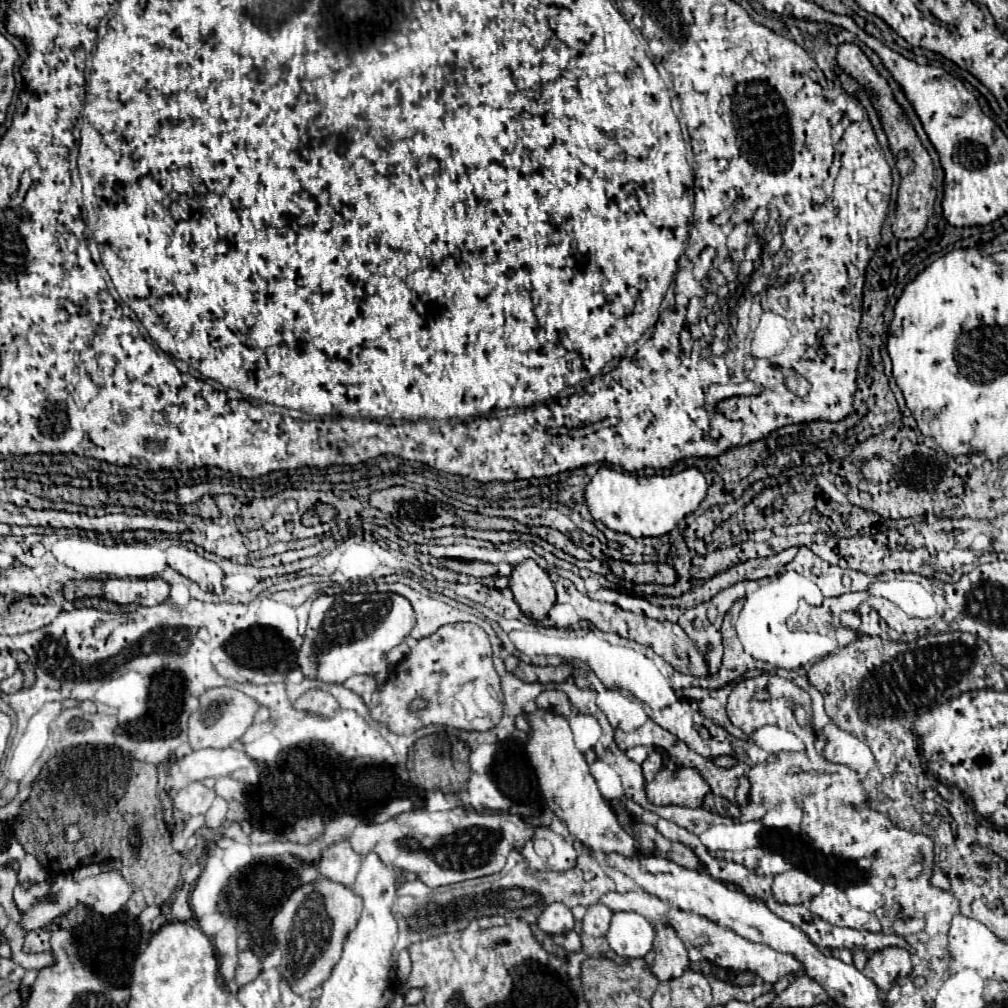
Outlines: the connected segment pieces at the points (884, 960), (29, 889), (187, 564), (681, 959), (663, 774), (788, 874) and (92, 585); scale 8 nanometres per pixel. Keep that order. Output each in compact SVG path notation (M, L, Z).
M886 947L876 951L864 967L864 975L872 977L872 981L876 981L880 989L884 989L884 993L890 991L900 977L910 975L910 971L912 971L910 953L902 947Z
M114 869L102 871L102 873L98 873L94 877L86 877L82 881L76 881L72 877L72 873L68 871L68 873L62 873L62 875L58 875L54 879L46 879L46 881L22 881L14 889L14 903L22 913L20 929L34 931L34 929L50 925L54 919L60 919L68 911L76 909L78 903L84 903L102 915L114 915L126 905L126 901L130 899L130 893L132 893L132 885L126 883L124 877Z
M172 545L166 549L168 565L178 571L180 575L188 577L190 581L198 583L200 589L210 593L222 593L222 569L214 563L198 555L196 551L190 551L184 545Z
M672 927L656 929L654 947L644 959L650 967L650 971L660 981L680 977L688 969L688 963L690 963L688 951Z
M678 767L674 771L670 769L660 769L654 777L654 781L650 781L646 785L646 795L654 805L682 805L682 807L700 807L704 797L710 793L710 785L706 783L706 779L698 773L698 769L694 767Z
M790 869L774 875L772 893L778 903L806 903L822 891L822 883L802 869Z
M74 579L64 585L64 597L68 601L82 597L102 597L102 581L98 579Z

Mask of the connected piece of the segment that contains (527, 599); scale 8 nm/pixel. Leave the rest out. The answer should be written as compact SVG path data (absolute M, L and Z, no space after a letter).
M526 559L514 567L510 575L510 589L522 613L532 619L544 619L556 601L554 585L548 573L532 559Z

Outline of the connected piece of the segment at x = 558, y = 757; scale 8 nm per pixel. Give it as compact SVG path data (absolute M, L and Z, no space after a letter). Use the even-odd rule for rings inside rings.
M534 709L532 713L526 713L526 719L530 723L526 751L536 769L540 791L546 799L548 809L554 811L556 817L566 823L566 827L592 851L634 855L636 847L632 835L618 823L618 817L610 803L602 801L588 763L572 741L568 719L550 709Z

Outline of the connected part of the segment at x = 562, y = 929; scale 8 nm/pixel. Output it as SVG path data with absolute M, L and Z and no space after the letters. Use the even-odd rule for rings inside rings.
M550 903L538 917L538 927L544 933L556 935L556 933L566 933L572 931L574 927L574 917L570 909L562 903Z

